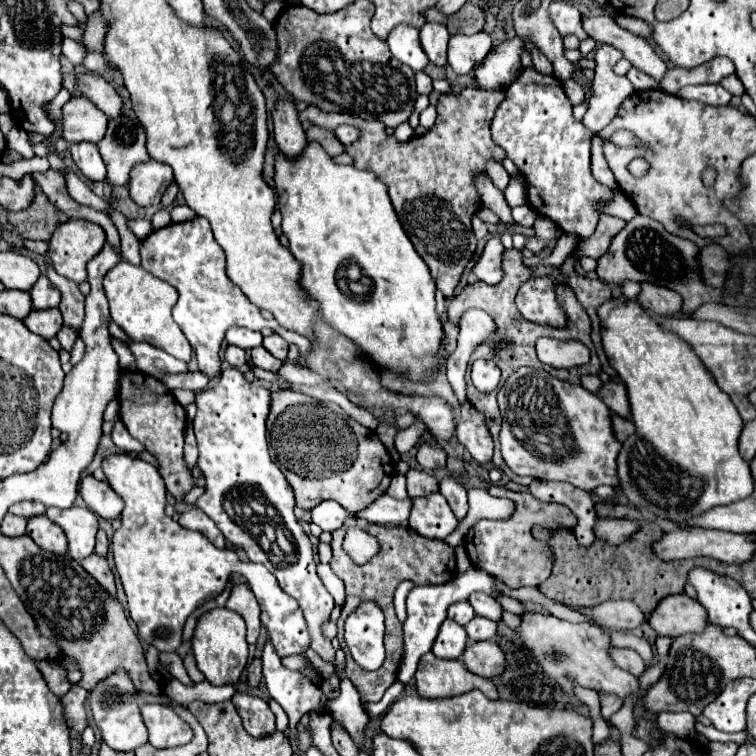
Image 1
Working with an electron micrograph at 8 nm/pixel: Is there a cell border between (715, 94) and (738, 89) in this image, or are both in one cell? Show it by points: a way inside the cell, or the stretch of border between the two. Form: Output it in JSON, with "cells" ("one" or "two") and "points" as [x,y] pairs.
{"cells":"two","points":[[720,83],[728,92],[730,92],[730,94],[732,94],[733,97]]}

